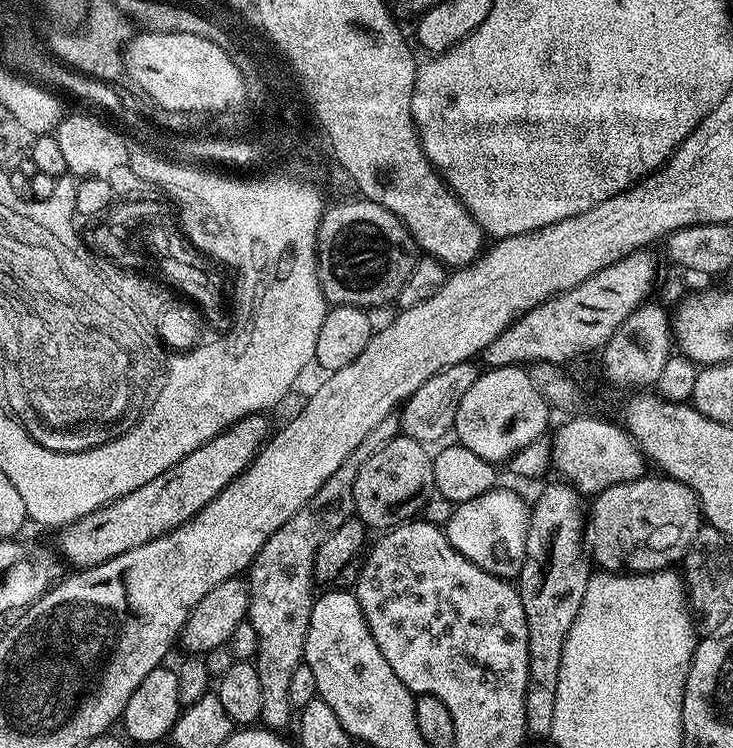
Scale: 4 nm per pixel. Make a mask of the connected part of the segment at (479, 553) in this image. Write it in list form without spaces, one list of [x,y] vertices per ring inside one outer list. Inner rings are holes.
[[[497,486],[470,502],[455,505],[451,511],[452,517],[446,523],[446,531],[450,546],[454,546],[458,554],[501,580],[511,581],[519,577],[528,537],[530,504],[527,499],[524,501],[518,493],[507,492],[503,486]]]

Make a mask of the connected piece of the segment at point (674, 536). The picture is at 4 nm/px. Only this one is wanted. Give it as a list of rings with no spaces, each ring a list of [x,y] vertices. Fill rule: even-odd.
[[[645,474],[638,480],[610,486],[595,493],[593,504],[590,504],[590,515],[586,520],[586,544],[590,556],[596,560],[605,572],[619,573],[621,569],[628,574],[642,572],[659,572],[673,567],[675,562],[683,561],[688,548],[694,542],[698,530],[702,527],[700,497],[682,482],[673,480],[664,474]]]

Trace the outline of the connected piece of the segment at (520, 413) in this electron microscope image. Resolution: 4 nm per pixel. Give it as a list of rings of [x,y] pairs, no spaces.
[[[511,364],[505,368],[488,368],[481,371],[474,386],[470,386],[462,402],[458,402],[454,436],[458,443],[466,446],[466,450],[474,450],[478,458],[486,458],[492,464],[499,465],[500,460],[511,461],[512,456],[518,454],[518,450],[522,450],[522,446],[530,446],[530,442],[534,442],[549,431],[548,414],[550,415],[549,404],[534,388],[533,382],[523,367]]]

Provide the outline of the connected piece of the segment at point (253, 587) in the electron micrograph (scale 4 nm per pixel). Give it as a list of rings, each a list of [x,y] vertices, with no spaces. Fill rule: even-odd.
[[[393,414],[387,416],[382,422],[378,422],[378,426],[374,426],[374,430],[370,430],[370,434],[366,434],[362,442],[358,442],[358,446],[342,462],[342,466],[338,466],[338,470],[334,470],[334,474],[330,474],[330,478],[322,482],[322,490],[318,490],[318,494],[314,494],[314,498],[310,498],[310,502],[306,502],[306,506],[298,510],[298,514],[294,514],[290,522],[286,522],[286,526],[270,534],[270,538],[262,546],[262,550],[258,550],[258,554],[252,560],[251,568],[246,573],[248,585],[246,620],[254,626],[254,634],[258,637],[254,663],[258,670],[258,679],[262,681],[260,720],[263,727],[269,730],[284,730],[280,728],[286,727],[291,720],[292,723],[294,720],[294,709],[290,702],[290,674],[294,674],[294,670],[304,658],[304,639],[310,626],[314,599],[314,591],[312,592],[312,588],[314,589],[314,558],[318,554],[318,546],[322,546],[322,542],[326,542],[326,538],[330,538],[330,534],[334,534],[334,530],[338,530],[342,522],[353,519],[354,478],[358,478],[358,470],[362,470],[362,466],[366,466],[366,462],[370,462],[370,458],[374,458],[374,454],[378,454],[378,450],[382,450],[386,442],[390,442],[399,435],[401,435],[399,415]]]

